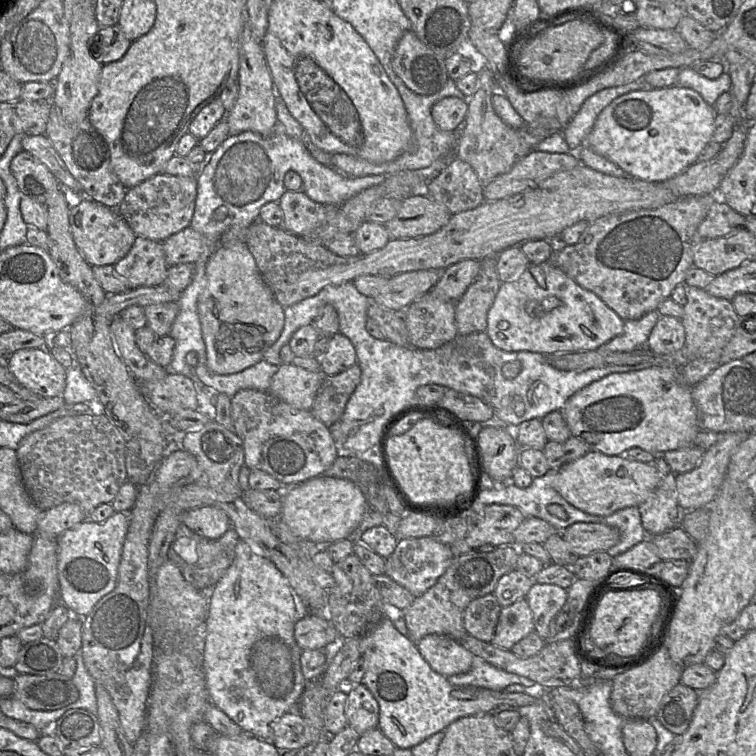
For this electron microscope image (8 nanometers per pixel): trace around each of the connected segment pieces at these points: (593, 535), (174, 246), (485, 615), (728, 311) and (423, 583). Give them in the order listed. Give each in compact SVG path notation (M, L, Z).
M577 522L561 531L561 534L575 557L607 551L620 541L619 530L603 523Z
M187 227L163 241L166 262L169 266L194 263L204 252L205 238Z
M494 593L472 600L464 611L466 630L481 641L492 642L501 609Z
M686 286L687 303L681 322L685 329L685 348L694 356L706 355L725 347L740 325L731 301L708 294L704 289Z
M432 536L399 539L394 552L385 559L385 574L418 597L437 582L455 557L450 545Z

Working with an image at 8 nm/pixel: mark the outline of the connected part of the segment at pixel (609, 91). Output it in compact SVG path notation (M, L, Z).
M641 78L623 86L603 89L589 97L561 132L570 151L577 152L585 145L586 137L591 132L599 114L612 101L631 91L651 89L655 88L648 86Z

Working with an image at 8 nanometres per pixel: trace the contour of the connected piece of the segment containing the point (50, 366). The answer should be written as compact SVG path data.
M21 349L7 356L7 359L11 373L33 394L43 398L62 396L66 385L66 369L52 356L49 349Z

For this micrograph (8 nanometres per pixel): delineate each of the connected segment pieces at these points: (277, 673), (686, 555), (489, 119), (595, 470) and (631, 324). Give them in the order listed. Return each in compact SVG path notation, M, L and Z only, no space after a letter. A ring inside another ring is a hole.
M240 539L229 568L211 588L205 621L203 670L210 702L250 735L272 741L270 723L285 713L298 713L298 701L309 682L301 668L302 649L294 637L298 621L295 593L275 564L252 542Z
M680 525L663 534L650 537L658 556L663 560L692 561L697 554L698 545Z
M471 63L471 72L478 75L477 90L468 99L468 113L462 127L459 128L459 142L455 157L468 163L481 183L486 185L496 177L508 173L533 149L519 136L519 131L504 123L496 114L492 103L496 89L489 67Z
M590 451L554 471L552 487L575 508L591 515L609 516L623 508L638 507L657 488L660 480L654 463Z
M651 311L637 320L624 321L622 334L599 347L609 352L645 351L652 329L659 319L657 311Z

